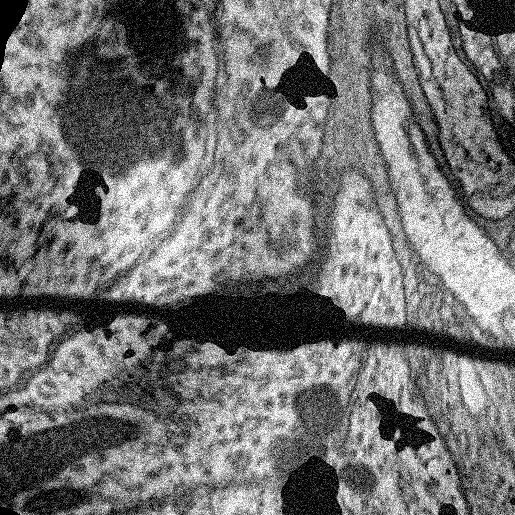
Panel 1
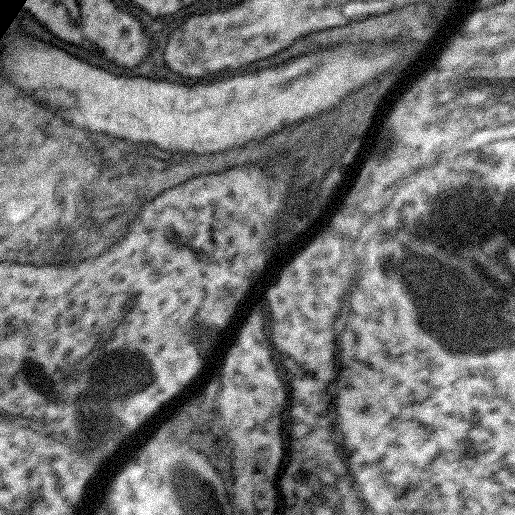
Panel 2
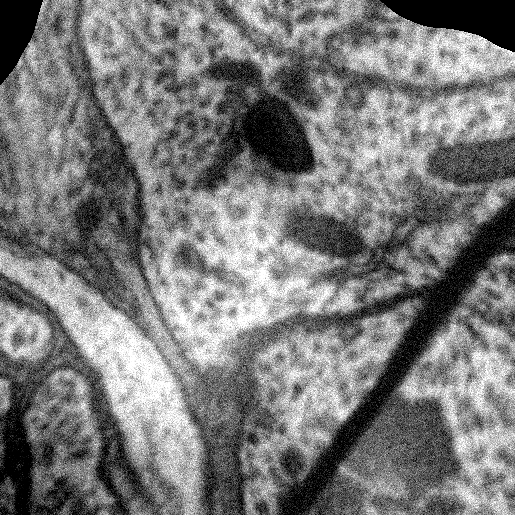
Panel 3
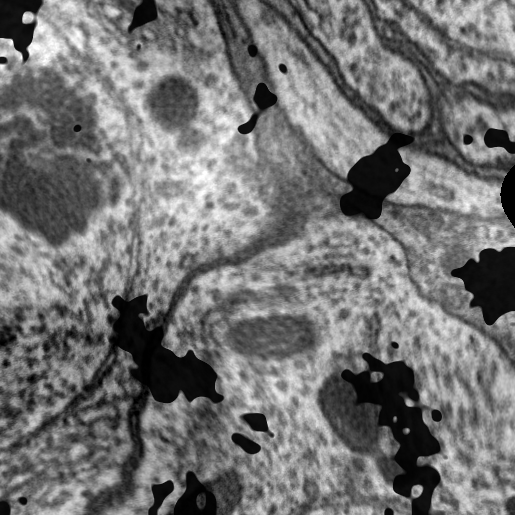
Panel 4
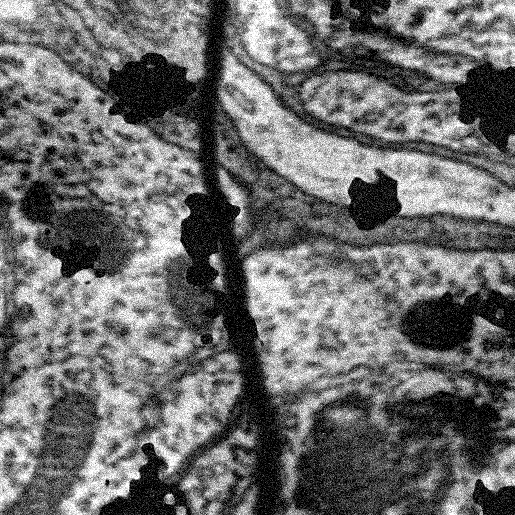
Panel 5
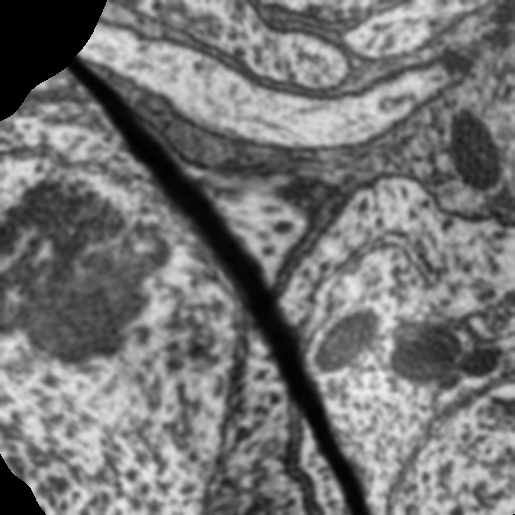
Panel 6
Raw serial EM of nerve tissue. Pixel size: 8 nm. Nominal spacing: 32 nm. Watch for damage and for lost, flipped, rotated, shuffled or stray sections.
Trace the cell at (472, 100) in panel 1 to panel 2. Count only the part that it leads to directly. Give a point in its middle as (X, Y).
(303, 1)

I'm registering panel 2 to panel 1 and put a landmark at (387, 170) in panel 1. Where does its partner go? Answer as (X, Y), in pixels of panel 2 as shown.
(280, 126)

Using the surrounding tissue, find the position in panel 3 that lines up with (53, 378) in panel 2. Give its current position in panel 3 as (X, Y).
(232, 82)

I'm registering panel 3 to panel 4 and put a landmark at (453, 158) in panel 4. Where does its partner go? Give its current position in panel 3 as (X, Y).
(61, 330)

